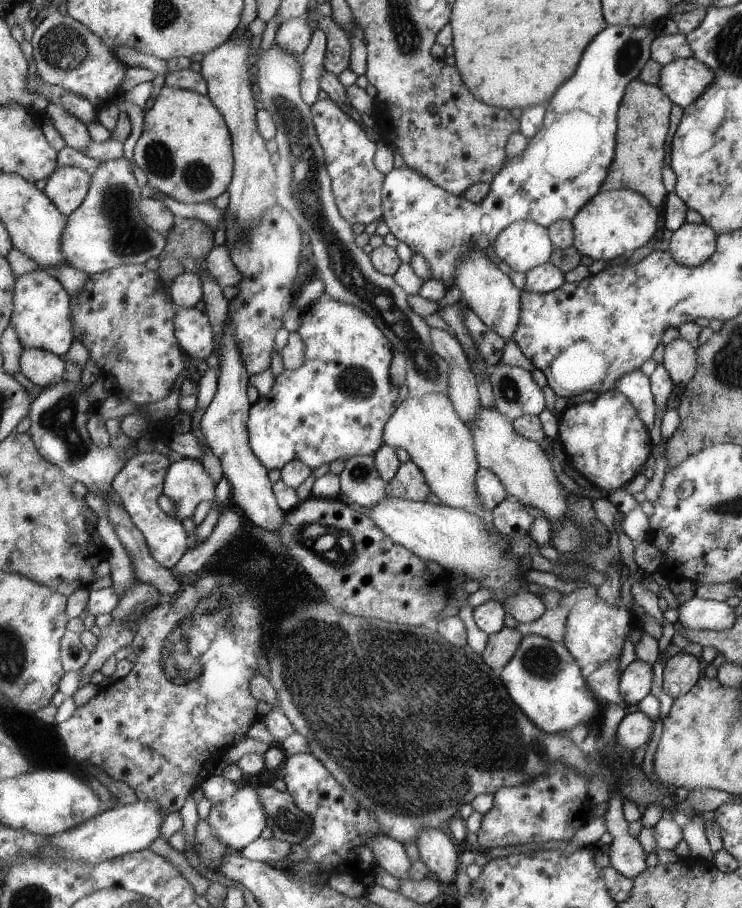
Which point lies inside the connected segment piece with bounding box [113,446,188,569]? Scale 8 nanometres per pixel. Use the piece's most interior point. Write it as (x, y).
(140, 483)

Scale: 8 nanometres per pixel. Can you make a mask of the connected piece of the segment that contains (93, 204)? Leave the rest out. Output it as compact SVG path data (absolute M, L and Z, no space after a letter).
M122 156L118 160L103 162L93 175L90 194L86 202L70 216L70 224L64 234L64 254L68 257L68 262L88 274L98 275L120 265L144 264L152 256L162 254L166 250L167 237L143 220L139 204L145 196L142 196L142 190L138 186L134 164L130 164L127 158Z

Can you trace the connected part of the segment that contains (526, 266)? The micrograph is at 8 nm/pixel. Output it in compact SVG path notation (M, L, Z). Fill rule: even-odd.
M517 220L493 244L494 252L513 271L525 273L548 263L554 250L550 230L536 222Z

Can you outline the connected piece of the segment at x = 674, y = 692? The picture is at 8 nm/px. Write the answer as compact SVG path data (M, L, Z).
M678 652L663 666L663 692L676 699L692 690L701 677L701 661L690 653Z

